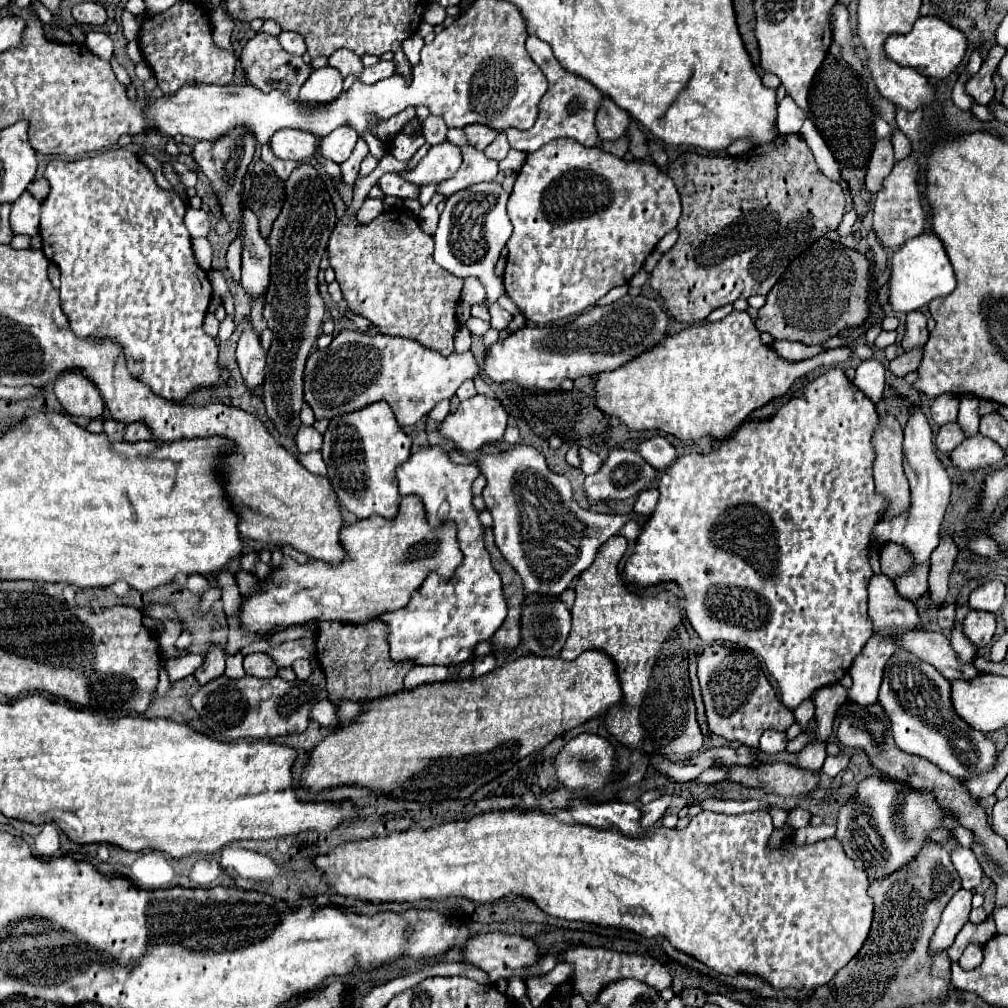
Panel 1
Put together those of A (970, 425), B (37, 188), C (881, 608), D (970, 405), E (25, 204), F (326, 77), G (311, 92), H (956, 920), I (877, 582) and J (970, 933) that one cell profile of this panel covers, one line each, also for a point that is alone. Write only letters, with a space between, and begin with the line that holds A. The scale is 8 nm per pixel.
A D
B
C I
E
F G
H
J

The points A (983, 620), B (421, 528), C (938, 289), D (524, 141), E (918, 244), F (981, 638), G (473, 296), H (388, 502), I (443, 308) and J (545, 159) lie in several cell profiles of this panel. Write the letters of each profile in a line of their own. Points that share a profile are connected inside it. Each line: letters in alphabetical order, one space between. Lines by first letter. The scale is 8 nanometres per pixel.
A F
B
C E
D
G
H
I
J

